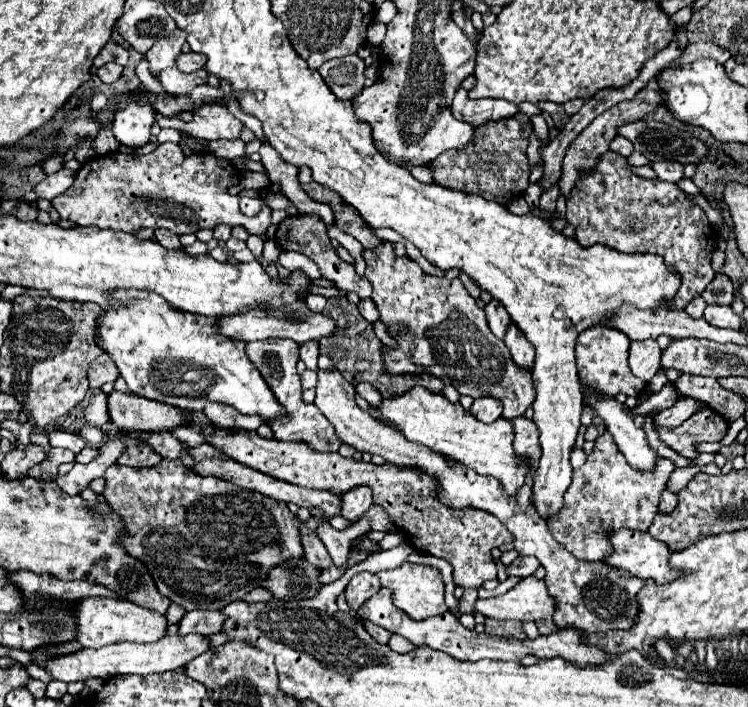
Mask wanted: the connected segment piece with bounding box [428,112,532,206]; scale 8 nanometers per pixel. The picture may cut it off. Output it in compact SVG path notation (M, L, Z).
M518 112L516 116L504 120L490 120L476 128L474 140L464 150L446 152L430 164L430 172L434 182L440 186L448 186L452 190L462 190L468 194L494 196L492 200L502 202L504 206L512 200L512 196L524 196L530 186L530 164L526 156L526 148L532 134L532 122L526 114Z

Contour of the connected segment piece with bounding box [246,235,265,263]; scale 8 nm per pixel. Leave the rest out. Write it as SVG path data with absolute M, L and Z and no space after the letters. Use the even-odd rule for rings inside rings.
M250 235L246 241L247 247L252 251L255 259L261 263L262 252L264 249L264 240L256 235Z

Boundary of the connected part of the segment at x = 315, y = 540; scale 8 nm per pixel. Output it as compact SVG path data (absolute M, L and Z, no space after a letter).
M302 528L302 542L304 542L304 558L310 564L316 564L320 570L332 566L332 558L316 534L310 534L306 528Z

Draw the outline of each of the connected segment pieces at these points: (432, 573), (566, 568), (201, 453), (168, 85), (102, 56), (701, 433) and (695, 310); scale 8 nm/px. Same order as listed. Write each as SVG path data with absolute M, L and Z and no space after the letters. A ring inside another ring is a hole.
M404 562L400 568L396 570L384 570L378 572L378 578L382 582L382 586L390 588L394 592L394 604L404 610L410 618L414 620L424 620L424 618L432 618L432 616L442 616L448 612L446 604L444 604L444 580L442 574L436 568L430 566L422 566L422 564L410 564Z
M320 368L318 370L318 386L316 386L314 404L328 418L328 422L332 422L336 436L344 444L354 446L358 452L378 454L386 462L390 462L398 468L416 468L416 470L422 470L428 476L432 476L438 482L436 494L444 506L456 508L456 510L478 508L478 510L494 514L508 528L508 532L514 536L516 552L522 556L536 556L540 560L540 564L546 568L544 582L548 586L548 592L552 592L552 596L558 600L556 612L552 616L558 628L574 626L582 632L592 634L592 632L624 630L624 628L632 626L632 622L638 614L636 592L644 586L644 580L630 576L628 572L624 572L620 568L612 568L604 562L600 564L600 562L586 562L586 560L574 558L562 544L558 544L552 538L546 520L542 520L534 510L530 496L532 496L532 480L534 480L536 464L540 462L540 442L538 442L540 430L536 428L532 418L518 416L518 418L508 420L516 432L516 436L514 436L516 456L520 460L526 458L530 462L530 470L528 470L524 486L520 488L520 492L516 496L512 496L512 494L506 494L504 486L496 478L480 476L480 474L472 472L468 466L462 466L460 462L452 462L452 466L450 466L446 462L446 456L430 452L430 448L424 448L420 444L408 442L408 440L404 440L404 436L398 430L394 432L390 426L384 426L382 422L378 424L368 412L362 412L356 406L354 384L348 384L348 380L344 380L344 376L340 376L340 372L336 372L336 368L332 368L332 370Z
M204 442L202 446L190 448L190 450L186 450L186 452L188 452L188 456L192 456L196 462L206 460L206 458L226 458L224 452L216 452L216 448L212 448L212 444L208 444L208 442Z
M166 68L158 74L158 80L162 82L166 92L182 92L186 94L188 90L196 88L196 84L206 84L208 82L208 72L202 68L200 72L184 74L178 68Z
M110 40L110 42L100 50L100 54L96 56L92 70L100 68L100 66L102 66L102 64L106 64L106 62L118 62L118 64L126 66L126 62L128 62L128 50L126 50L126 48L122 48L120 44L116 44L116 42L112 42L112 40Z
M712 408L690 416L678 428L656 428L660 440L684 458L696 458L698 442L720 442L728 430L728 422Z
M696 296L696 298L684 308L684 312L686 312L688 316L692 316L692 318L702 318L704 308L706 308L706 302L702 300L702 296Z

